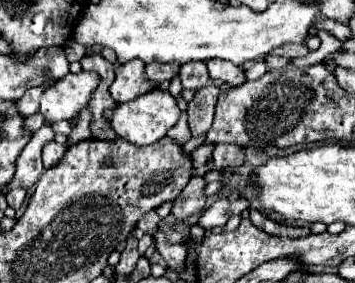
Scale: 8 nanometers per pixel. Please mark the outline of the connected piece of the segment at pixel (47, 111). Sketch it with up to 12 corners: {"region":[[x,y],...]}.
{"region":[[68,73],[44,91],[50,123],[72,119],[90,103],[100,75]]}

